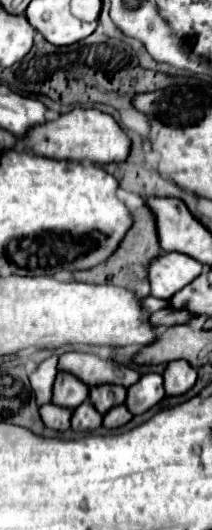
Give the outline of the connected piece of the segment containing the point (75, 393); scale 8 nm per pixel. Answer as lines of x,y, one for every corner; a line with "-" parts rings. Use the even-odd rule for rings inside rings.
58,372
56,382
54,382
52,402
74,410
84,400
88,400
88,392
90,392
90,388
80,378
76,378
70,372

